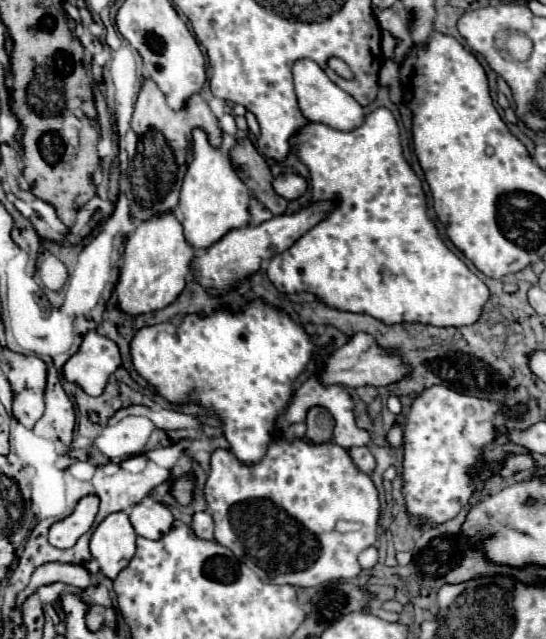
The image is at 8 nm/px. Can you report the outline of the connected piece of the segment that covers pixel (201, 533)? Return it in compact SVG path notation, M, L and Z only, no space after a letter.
M196 512L190 528L194 530L194 534L198 538L204 538L204 540L212 540L214 538L212 536L212 532L214 532L214 520L212 520L210 512Z

